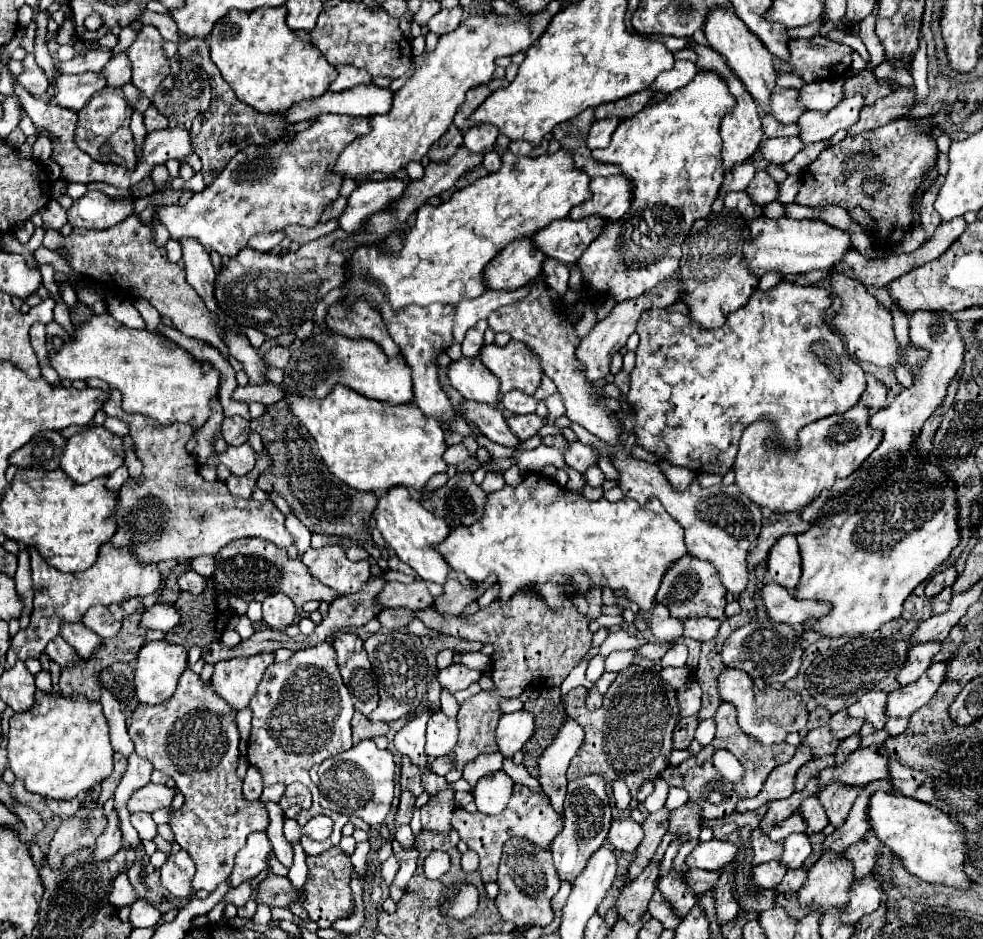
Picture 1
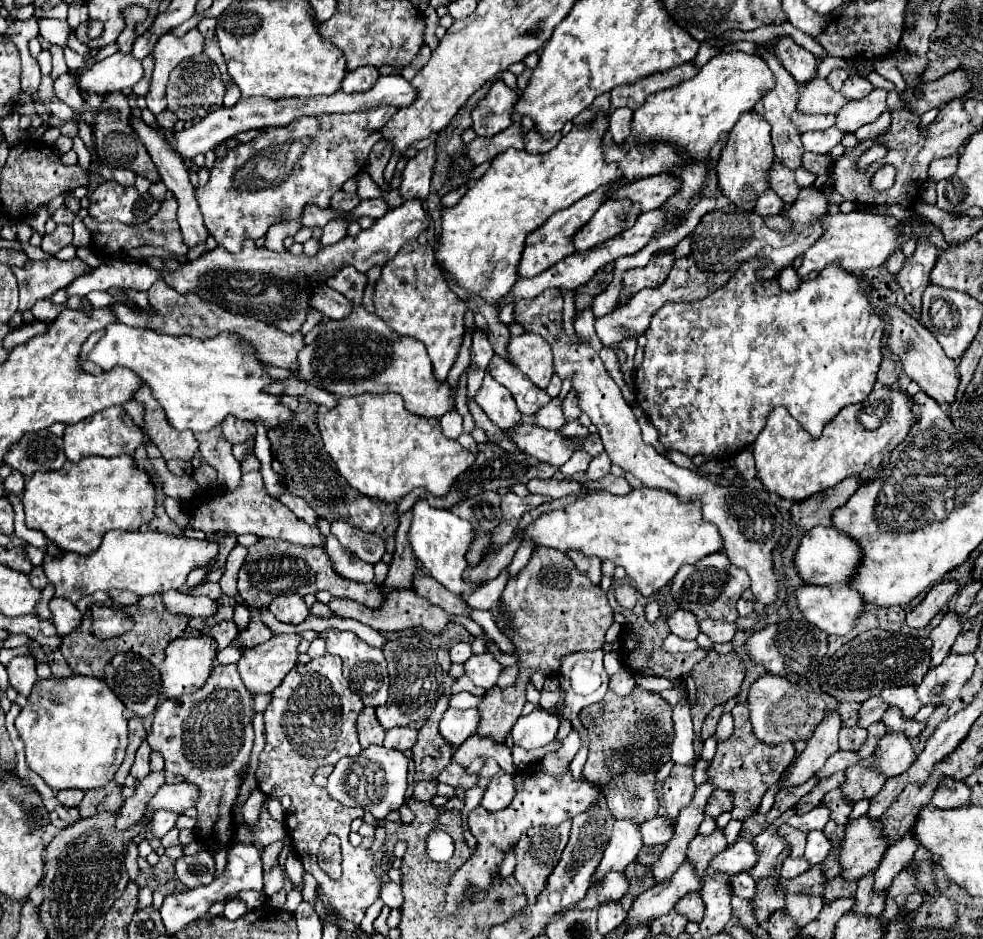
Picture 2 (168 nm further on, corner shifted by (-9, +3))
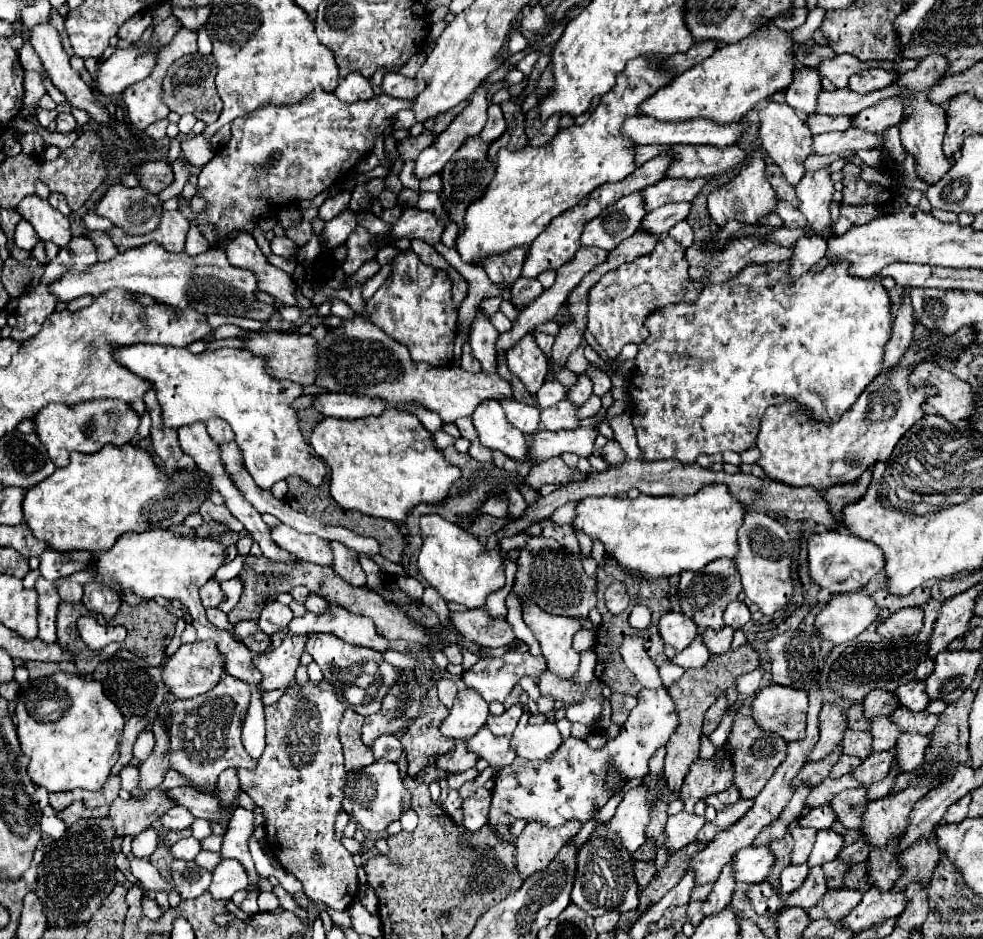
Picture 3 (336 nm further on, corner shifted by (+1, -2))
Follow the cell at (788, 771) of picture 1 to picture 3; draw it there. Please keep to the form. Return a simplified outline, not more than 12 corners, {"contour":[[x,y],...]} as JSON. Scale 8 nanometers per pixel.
{"contour":[[823,705],[819,741],[809,763],[825,759],[841,741],[845,715]]}

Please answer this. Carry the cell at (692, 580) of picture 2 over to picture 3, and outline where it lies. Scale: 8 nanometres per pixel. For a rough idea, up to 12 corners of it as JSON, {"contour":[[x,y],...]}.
{"contour":[[731,559],[679,575],[681,611],[721,631],[741,593]]}

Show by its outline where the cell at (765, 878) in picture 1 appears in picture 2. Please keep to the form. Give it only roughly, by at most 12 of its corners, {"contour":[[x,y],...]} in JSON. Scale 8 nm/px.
{"contour":[[787,858],[781,868],[783,878],[797,878],[811,864],[805,858]]}

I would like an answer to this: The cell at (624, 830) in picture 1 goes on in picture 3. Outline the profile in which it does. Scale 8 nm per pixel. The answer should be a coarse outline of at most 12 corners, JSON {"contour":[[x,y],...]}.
{"contour":[[685,811],[665,825],[665,847],[677,851],[695,841],[705,817]]}

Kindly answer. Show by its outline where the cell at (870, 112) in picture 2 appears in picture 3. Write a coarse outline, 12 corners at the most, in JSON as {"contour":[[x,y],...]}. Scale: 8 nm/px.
{"contour":[[881,99],[853,115],[853,127],[881,133],[903,119],[903,99]]}

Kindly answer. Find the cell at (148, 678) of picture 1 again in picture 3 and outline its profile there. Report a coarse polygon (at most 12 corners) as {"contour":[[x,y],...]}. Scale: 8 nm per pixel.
{"contour":[[213,641],[181,645],[163,683],[177,699],[213,689],[225,673]]}

